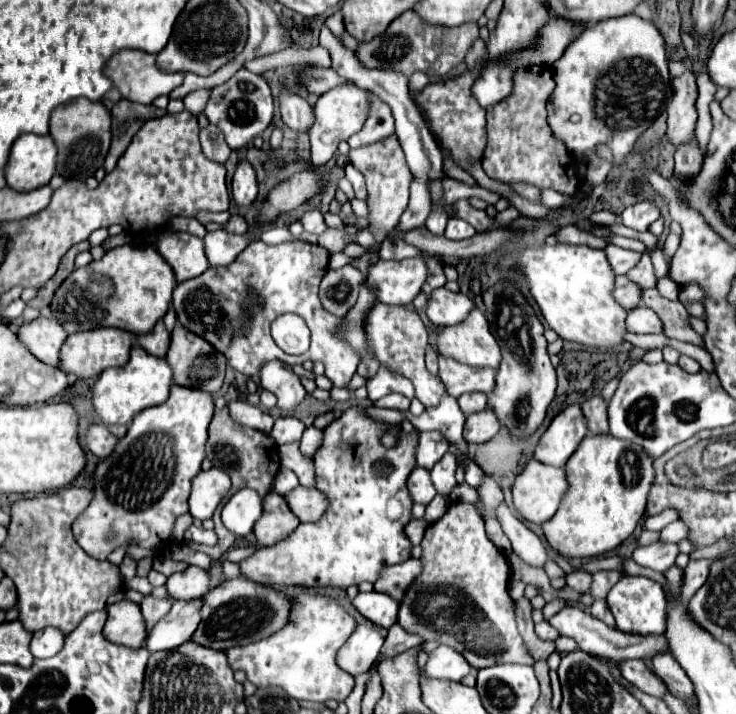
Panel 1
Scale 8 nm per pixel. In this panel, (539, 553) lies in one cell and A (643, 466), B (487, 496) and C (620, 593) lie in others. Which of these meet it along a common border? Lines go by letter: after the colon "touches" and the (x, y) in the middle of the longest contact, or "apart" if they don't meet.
A: touches (546, 542)
B: touches (495, 506)
C: apart

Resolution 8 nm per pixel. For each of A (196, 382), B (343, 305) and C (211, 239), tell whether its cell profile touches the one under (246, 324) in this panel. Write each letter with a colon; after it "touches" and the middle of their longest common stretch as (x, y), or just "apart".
A: touches (205, 341)
B: touches (320, 299)
C: touches (235, 258)

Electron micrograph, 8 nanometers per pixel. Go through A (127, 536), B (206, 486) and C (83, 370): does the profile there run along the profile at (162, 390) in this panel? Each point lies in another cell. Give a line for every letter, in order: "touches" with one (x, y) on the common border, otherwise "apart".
A: touches (151, 406)
B: apart
C: touches (119, 366)

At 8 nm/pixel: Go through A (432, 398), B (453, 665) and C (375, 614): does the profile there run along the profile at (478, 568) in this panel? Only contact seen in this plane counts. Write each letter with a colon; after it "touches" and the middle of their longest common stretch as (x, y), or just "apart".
A: apart
B: touches (457, 652)
C: touches (397, 612)

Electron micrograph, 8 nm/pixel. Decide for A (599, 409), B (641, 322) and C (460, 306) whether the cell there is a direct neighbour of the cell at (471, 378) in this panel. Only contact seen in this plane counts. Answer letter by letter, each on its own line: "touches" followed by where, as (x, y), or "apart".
A: apart
B: apart
C: apart

